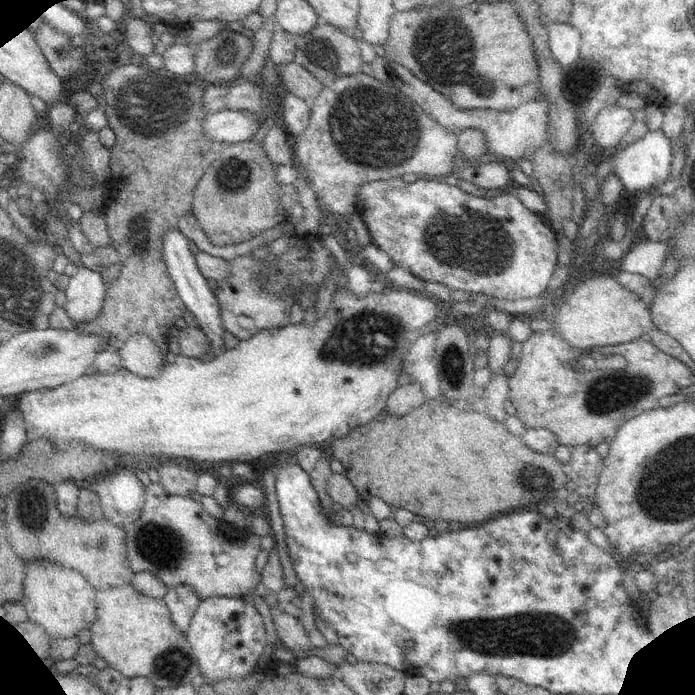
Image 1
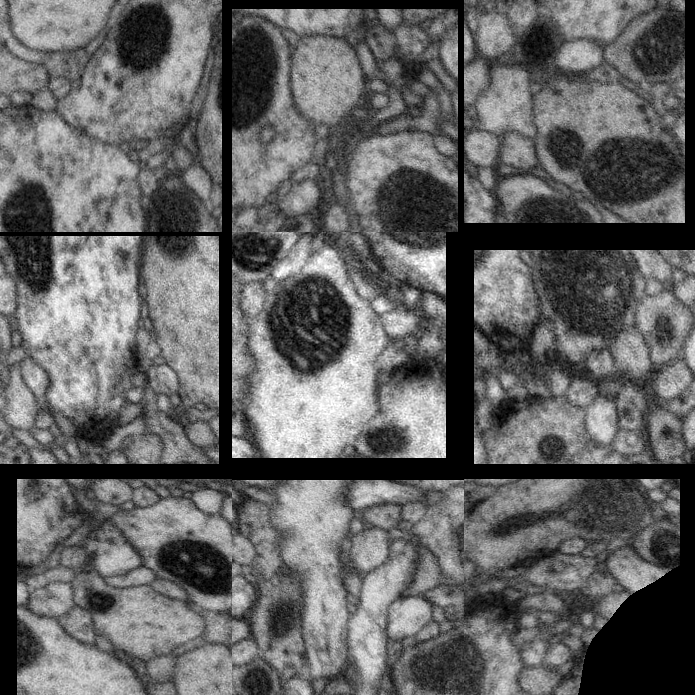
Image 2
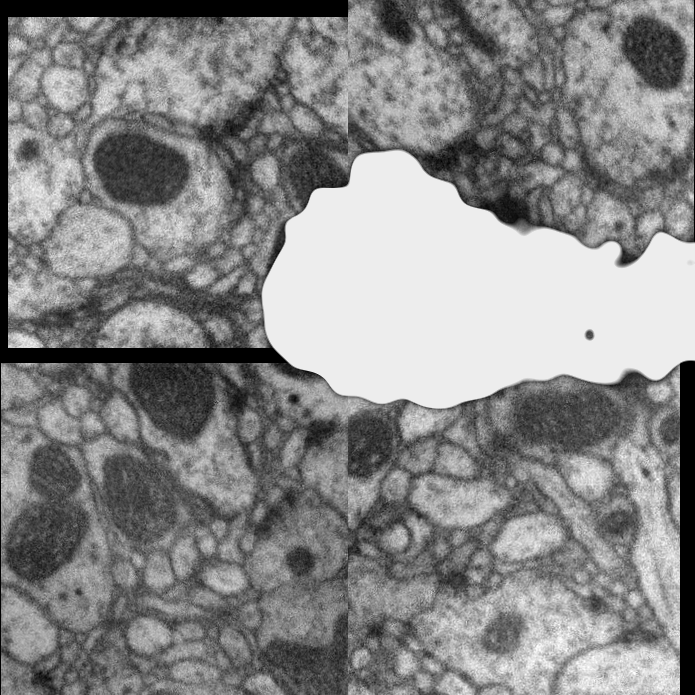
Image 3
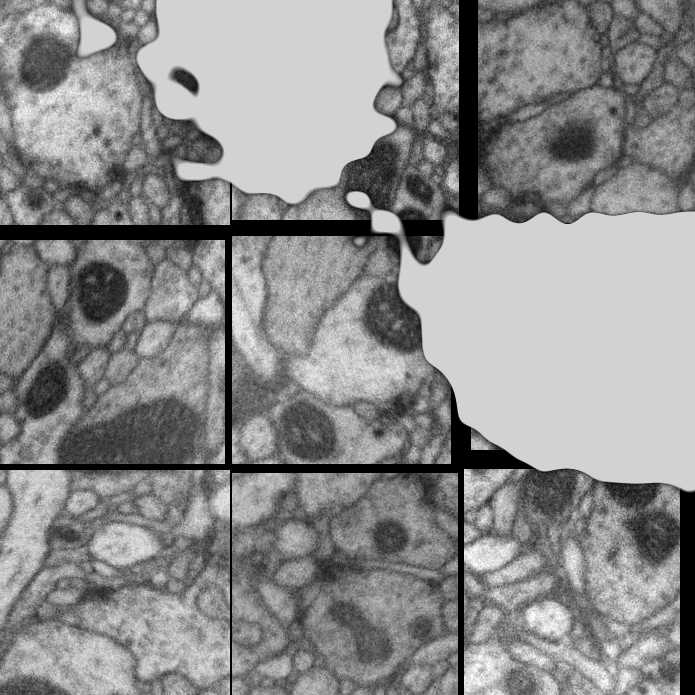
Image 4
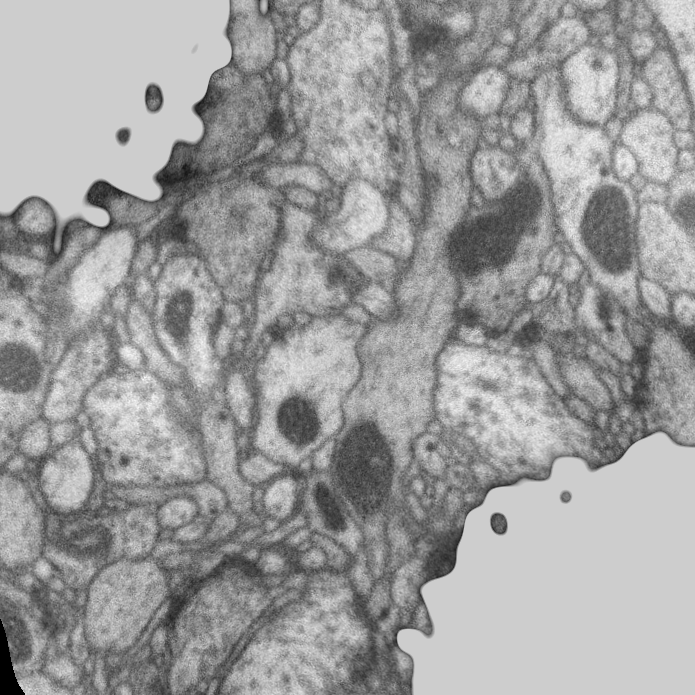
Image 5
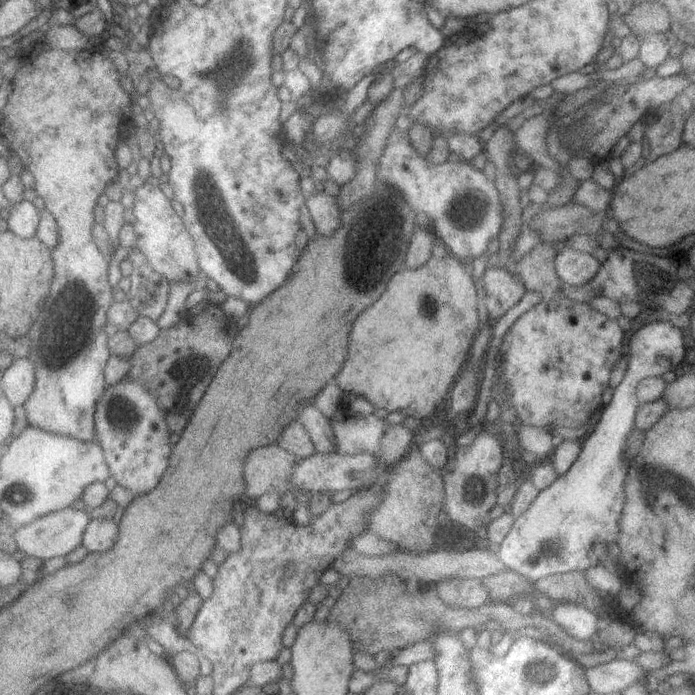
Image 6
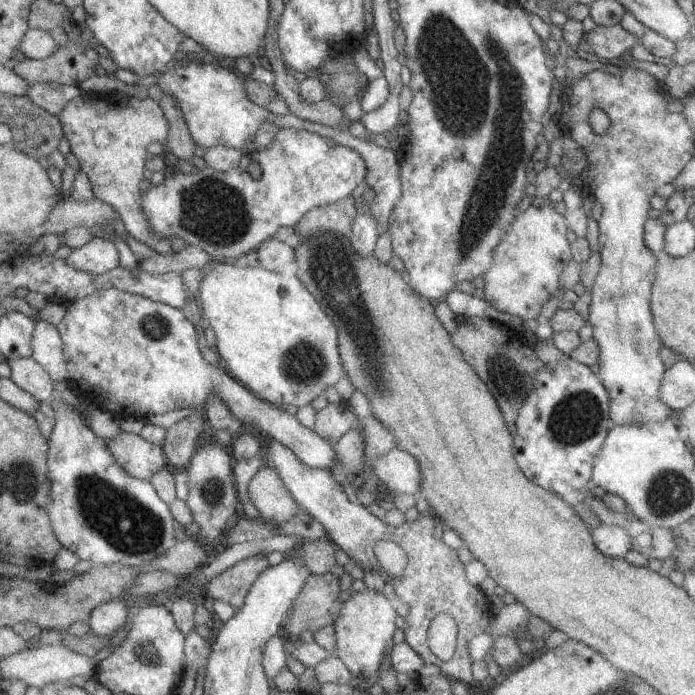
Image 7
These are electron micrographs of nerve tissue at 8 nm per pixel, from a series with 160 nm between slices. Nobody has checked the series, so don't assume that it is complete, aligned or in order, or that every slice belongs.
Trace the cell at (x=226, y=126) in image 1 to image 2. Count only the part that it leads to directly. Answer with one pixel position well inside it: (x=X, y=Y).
(x=602, y=423)

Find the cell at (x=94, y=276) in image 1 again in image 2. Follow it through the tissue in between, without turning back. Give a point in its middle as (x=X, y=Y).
(x=406, y=617)

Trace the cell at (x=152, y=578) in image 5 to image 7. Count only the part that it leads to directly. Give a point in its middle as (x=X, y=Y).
(x=2, y=189)

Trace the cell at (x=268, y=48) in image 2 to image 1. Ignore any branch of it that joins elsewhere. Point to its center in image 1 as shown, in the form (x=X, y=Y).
(x=582, y=407)

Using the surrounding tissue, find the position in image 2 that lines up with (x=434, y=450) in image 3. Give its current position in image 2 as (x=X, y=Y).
(x=376, y=512)

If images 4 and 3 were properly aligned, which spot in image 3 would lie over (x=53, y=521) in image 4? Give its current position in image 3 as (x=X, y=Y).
(x=618, y=503)

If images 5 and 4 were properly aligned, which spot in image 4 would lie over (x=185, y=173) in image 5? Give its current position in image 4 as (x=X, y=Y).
(x=427, y=580)

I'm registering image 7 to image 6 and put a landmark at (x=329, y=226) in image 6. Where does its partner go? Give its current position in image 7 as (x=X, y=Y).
(x=366, y=229)

